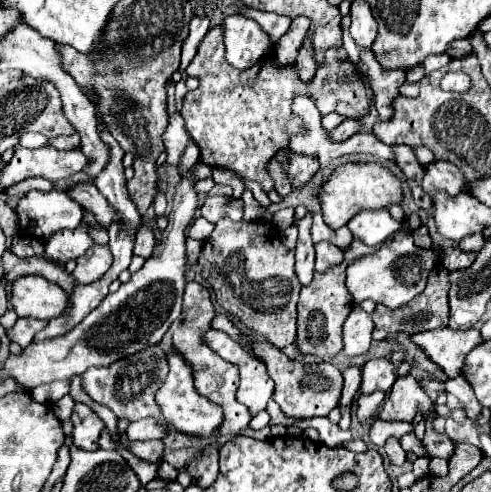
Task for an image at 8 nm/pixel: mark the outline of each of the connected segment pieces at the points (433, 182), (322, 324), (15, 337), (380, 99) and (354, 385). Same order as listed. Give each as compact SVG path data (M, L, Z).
M434 160L434 162L424 166L422 188L430 196L434 196L438 190L442 190L442 192L446 192L450 196L466 192L464 176L460 174L460 170L454 164L442 162L442 160Z
M354 240L352 248L344 252L342 264L326 270L324 274L316 272L314 280L308 286L302 286L298 300L298 336L296 336L296 348L302 356L318 354L320 358L332 358L342 350L342 324L346 322L352 310L352 296L346 290L346 266L366 254L372 254L380 246L382 244L366 246L360 240Z
M20 318L20 320L16 322L16 326L14 326L12 330L8 330L8 336L10 336L12 342L20 344L22 348L26 348L26 346L32 342L34 334L36 334L38 330L46 328L46 324L48 324L48 322L42 322L42 320L36 320L36 318Z
M360 50L360 60L368 68L370 76L370 88L374 94L374 106L380 114L380 120L390 120L390 114L394 114L394 98L400 96L398 88L404 84L406 74L402 72L384 72L376 58L368 54L366 50Z
M350 366L344 370L344 388L342 388L342 398L340 398L340 428L348 430L350 428L350 404L360 388L360 368Z

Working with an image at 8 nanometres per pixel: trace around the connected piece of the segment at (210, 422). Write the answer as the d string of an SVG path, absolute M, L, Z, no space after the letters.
M172 350L168 354L168 362L170 362L170 374L166 378L166 382L160 386L160 390L156 392L156 402L164 414L164 418L180 432L186 434L196 434L202 438L208 438L218 426L220 426L220 416L222 416L222 408L218 408L218 404L204 400L192 384L192 370L186 362L182 362L182 356Z

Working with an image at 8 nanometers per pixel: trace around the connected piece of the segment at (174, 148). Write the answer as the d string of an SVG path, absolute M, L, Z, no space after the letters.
M180 114L168 118L168 128L164 130L164 146L168 154L168 164L180 172L180 158L190 142L190 136L184 130L184 120Z

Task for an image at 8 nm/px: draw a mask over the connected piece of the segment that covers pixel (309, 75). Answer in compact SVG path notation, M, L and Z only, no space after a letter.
M307 37L298 51L295 63L298 68L298 74L300 74L300 79L304 82L304 84L310 84L314 77L317 68L314 57L315 52L311 38Z

